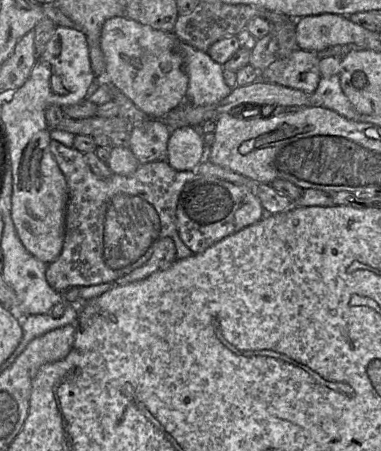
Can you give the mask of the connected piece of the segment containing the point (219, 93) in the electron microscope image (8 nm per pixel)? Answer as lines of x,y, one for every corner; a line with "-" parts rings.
182,43
185,71
189,77
189,86
186,93
186,101
196,106
213,105
228,97
233,88
224,80
224,66
215,62
207,52
200,51
189,44

